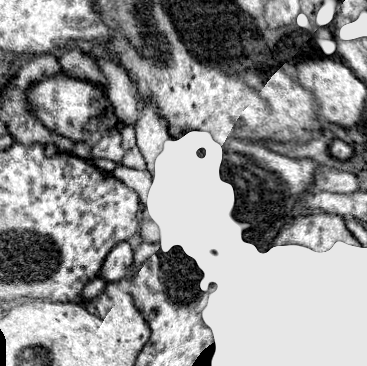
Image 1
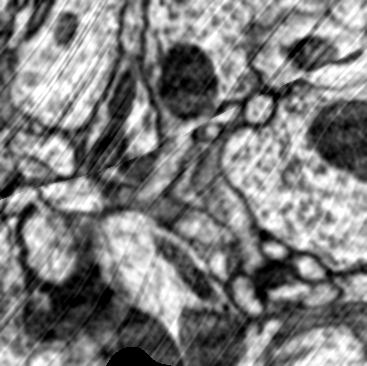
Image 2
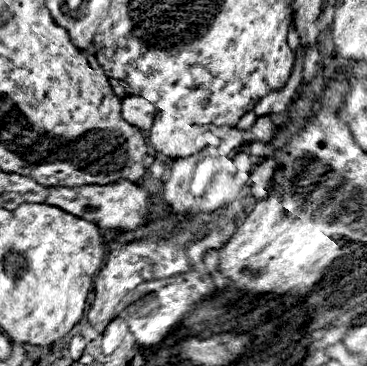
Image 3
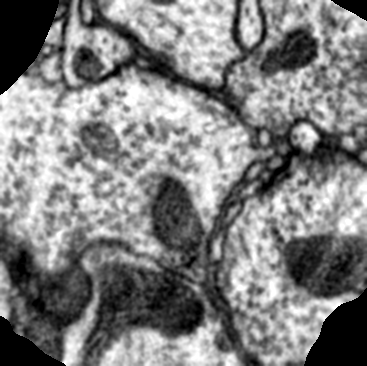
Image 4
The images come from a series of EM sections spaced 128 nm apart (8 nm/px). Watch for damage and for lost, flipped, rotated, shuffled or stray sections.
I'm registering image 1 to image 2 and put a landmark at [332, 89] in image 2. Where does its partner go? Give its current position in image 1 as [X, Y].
[43, 303]

